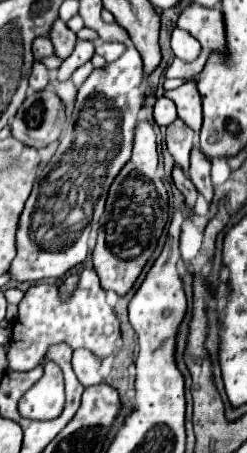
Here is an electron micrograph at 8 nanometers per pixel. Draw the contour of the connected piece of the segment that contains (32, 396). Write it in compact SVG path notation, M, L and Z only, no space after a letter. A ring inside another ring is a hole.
M48 363L44 375L18 401L18 413L26 419L46 421L64 411L64 379L58 365Z

